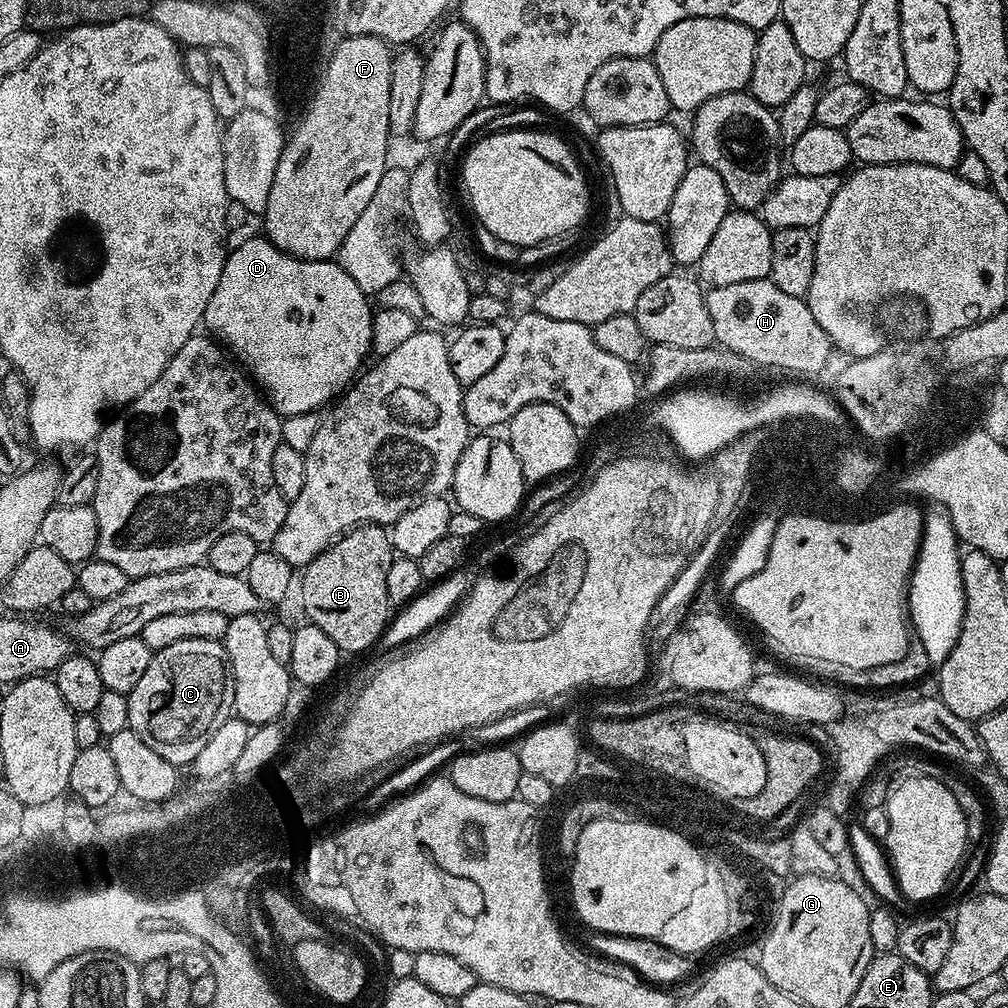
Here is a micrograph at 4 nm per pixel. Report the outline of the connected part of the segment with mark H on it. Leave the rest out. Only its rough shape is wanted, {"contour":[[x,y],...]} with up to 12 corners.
{"contour":[[771,278],[708,288],[719,347],[812,378],[834,349]]}

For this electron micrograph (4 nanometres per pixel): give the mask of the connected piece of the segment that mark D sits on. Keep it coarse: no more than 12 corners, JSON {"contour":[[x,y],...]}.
{"contour":[[257,234],[202,324],[277,414],[319,413],[370,356],[335,259]]}

